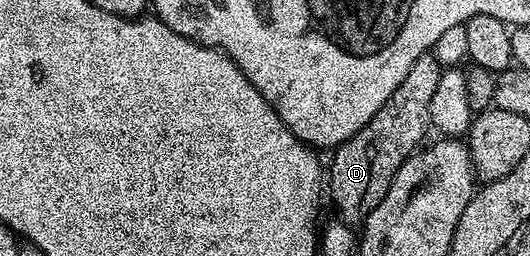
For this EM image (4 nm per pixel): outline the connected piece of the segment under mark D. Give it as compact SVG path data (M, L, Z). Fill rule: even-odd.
M428 53L413 61L413 69L393 89L389 101L377 109L377 113L356 135L345 140L340 147L334 148L329 167L329 199L335 202L339 210L338 218L348 225L362 225L367 215L381 205L389 185L409 156L414 155L424 142L431 127L429 104L433 102L433 92L437 90L437 81L441 81L444 68L440 66L434 54Z

